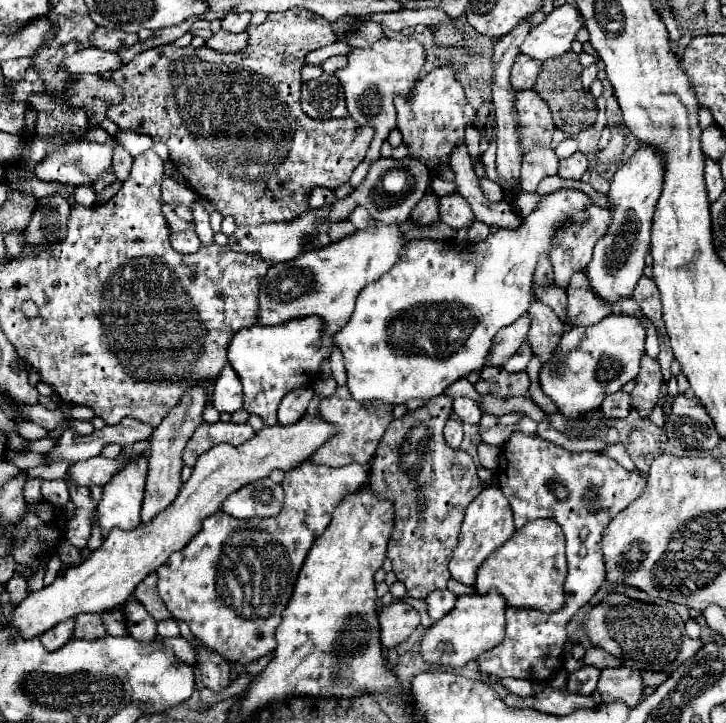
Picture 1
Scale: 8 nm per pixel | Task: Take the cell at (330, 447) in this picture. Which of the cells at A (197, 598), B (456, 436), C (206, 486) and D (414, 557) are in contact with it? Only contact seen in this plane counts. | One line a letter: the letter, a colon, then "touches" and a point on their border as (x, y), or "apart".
A: touches (338, 466)
B: apart
C: touches (325, 422)
D: touches (381, 439)

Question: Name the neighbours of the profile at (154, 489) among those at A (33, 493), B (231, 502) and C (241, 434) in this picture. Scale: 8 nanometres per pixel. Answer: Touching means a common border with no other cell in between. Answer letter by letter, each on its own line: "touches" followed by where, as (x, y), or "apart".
A: apart
B: apart
C: touches (187, 443)

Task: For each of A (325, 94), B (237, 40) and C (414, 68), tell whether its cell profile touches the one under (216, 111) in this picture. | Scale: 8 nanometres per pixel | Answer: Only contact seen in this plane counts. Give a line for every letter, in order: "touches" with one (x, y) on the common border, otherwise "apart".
A: touches (313, 117)
B: touches (229, 51)
C: touches (368, 125)

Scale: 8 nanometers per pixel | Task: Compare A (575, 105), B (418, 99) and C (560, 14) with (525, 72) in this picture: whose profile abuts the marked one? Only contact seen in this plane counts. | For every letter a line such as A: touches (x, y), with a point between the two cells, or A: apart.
A: touches (537, 75)
B: apart
C: touches (531, 57)

